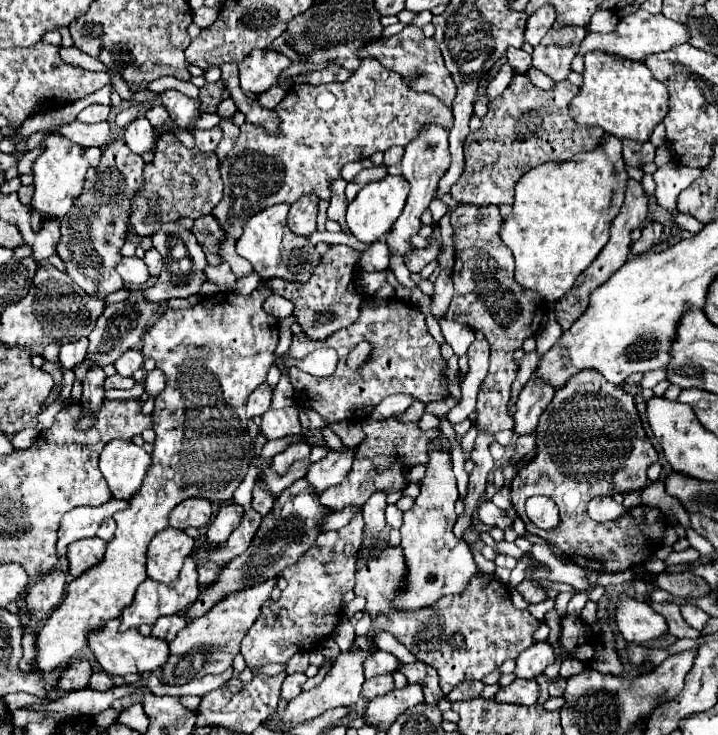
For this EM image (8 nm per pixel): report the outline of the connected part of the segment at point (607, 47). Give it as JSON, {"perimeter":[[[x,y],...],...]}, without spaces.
{"perimeter":[[[637,10],[625,18],[619,20],[617,30],[611,34],[595,34],[595,32],[587,32],[587,36],[581,42],[579,52],[587,54],[591,50],[603,50],[609,52],[613,56],[623,56],[623,58],[631,58],[631,60],[645,60],[645,56],[649,54],[657,54],[657,52],[667,52],[679,44],[689,42],[689,28],[681,22],[669,20],[663,14],[649,14],[645,10]]]}

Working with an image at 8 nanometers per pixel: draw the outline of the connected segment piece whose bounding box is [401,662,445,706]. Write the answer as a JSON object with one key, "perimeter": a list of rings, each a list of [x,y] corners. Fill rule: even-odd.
{"perimeter":[[[417,662],[417,664],[405,664],[401,668],[401,672],[407,676],[407,680],[411,684],[419,684],[425,690],[425,702],[435,706],[439,704],[439,700],[445,698],[445,694],[439,688],[439,676],[437,670],[433,670],[431,666],[425,666],[425,662]]]}

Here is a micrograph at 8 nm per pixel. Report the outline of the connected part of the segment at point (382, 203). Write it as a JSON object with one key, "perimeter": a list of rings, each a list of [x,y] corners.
{"perimeter":[[[387,174],[383,180],[367,184],[347,208],[349,230],[355,234],[357,240],[361,240],[365,244],[381,240],[391,230],[393,222],[401,216],[407,194],[409,194],[409,182],[403,176],[389,176]]]}

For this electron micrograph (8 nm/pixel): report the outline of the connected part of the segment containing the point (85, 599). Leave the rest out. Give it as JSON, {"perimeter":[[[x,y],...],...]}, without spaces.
{"perimeter":[[[259,284],[249,296],[241,296],[235,292],[219,292],[215,296],[203,298],[193,308],[165,308],[159,320],[143,336],[141,352],[147,358],[153,358],[157,362],[157,368],[161,368],[167,374],[167,386],[157,396],[153,408],[153,430],[157,434],[157,440],[151,452],[151,466],[141,488],[129,500],[129,508],[113,516],[117,522],[117,530],[113,540],[107,542],[107,552],[103,560],[69,584],[67,596],[61,602],[61,606],[53,610],[53,614],[43,622],[43,628],[35,644],[37,670],[49,672],[59,664],[69,662],[75,656],[75,652],[85,648],[85,638],[89,630],[97,630],[97,626],[103,626],[107,620],[119,618],[123,608],[127,608],[129,602],[133,602],[137,586],[147,578],[147,546],[151,538],[167,526],[167,516],[179,502],[187,498],[227,502],[233,498],[233,492],[243,482],[249,468],[251,442],[247,432],[245,404],[249,394],[265,382],[269,368],[275,364],[275,348],[279,342],[279,322],[263,310],[263,302],[271,294],[273,290],[267,284]]]}

